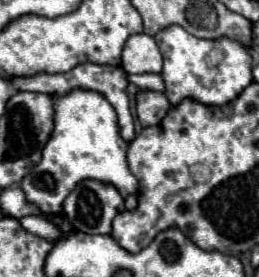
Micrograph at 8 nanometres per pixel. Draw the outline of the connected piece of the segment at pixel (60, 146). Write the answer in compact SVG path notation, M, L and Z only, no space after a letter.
M73 88L67 94L53 96L53 108L55 126L51 138L43 146L41 162L21 180L21 190L25 192L27 202L35 204L43 214L61 214L63 200L75 184L85 178L113 184L123 198L135 194L139 182L127 164L129 144L119 136L117 114L105 96L93 90Z

